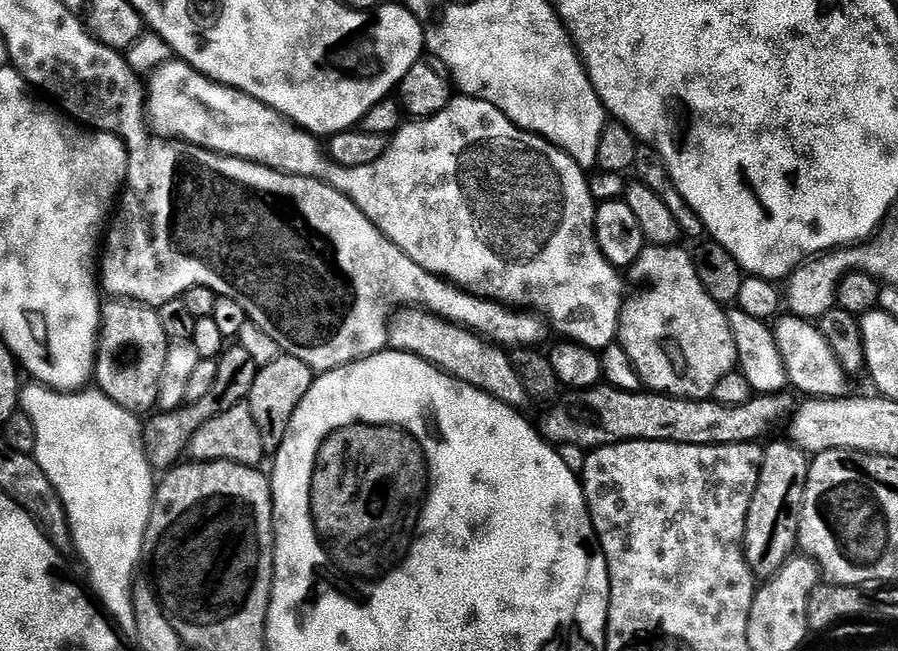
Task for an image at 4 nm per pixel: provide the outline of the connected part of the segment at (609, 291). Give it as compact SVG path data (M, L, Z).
M185 67L183 71L185 78L192 83L188 88L189 94L196 96L201 92L200 116L204 119L200 124L201 130L204 132L220 131L223 135L223 142L232 144L226 148L227 155L253 160L255 164L264 164L267 168L282 170L291 176L305 176L326 182L334 190L351 198L358 206L358 210L362 210L362 214L366 214L366 218L370 218L370 222L377 230L386 238L390 238L390 242L394 242L394 246L398 246L398 250L402 250L402 254L406 254L415 264L422 266L422 270L442 277L443 280L455 284L464 292L469 292L471 296L479 296L481 300L495 300L498 304L511 306L516 310L531 310L543 317L555 331L557 328L558 331L565 332L568 335L565 337L569 341L584 344L593 350L609 348L617 339L620 330L620 312L624 309L626 301L623 273L621 269L615 268L607 260L606 255L602 254L602 250L598 246L596 237L598 202L592 197L592 191L588 185L589 177L586 175L585 169L580 168L574 162L574 158L567 156L561 148L556 148L543 136L536 136L532 132L522 130L514 122L510 122L510 118L506 118L506 114L502 114L502 110L498 110L498 106L490 106L490 102L482 102L473 96L457 95L438 114L412 118L401 124L399 130L392 133L386 154L382 154L382 158L378 158L378 162L370 162L370 166L347 168L338 166L328 157L325 145L319 144L316 141L319 139L313 133L307 132L299 124L293 124L287 116L275 112L268 104L245 96L243 92L238 91L237 88L229 88L227 84L217 84L215 80L205 79L204 85L199 88L196 83L201 83L200 73L190 67Z

